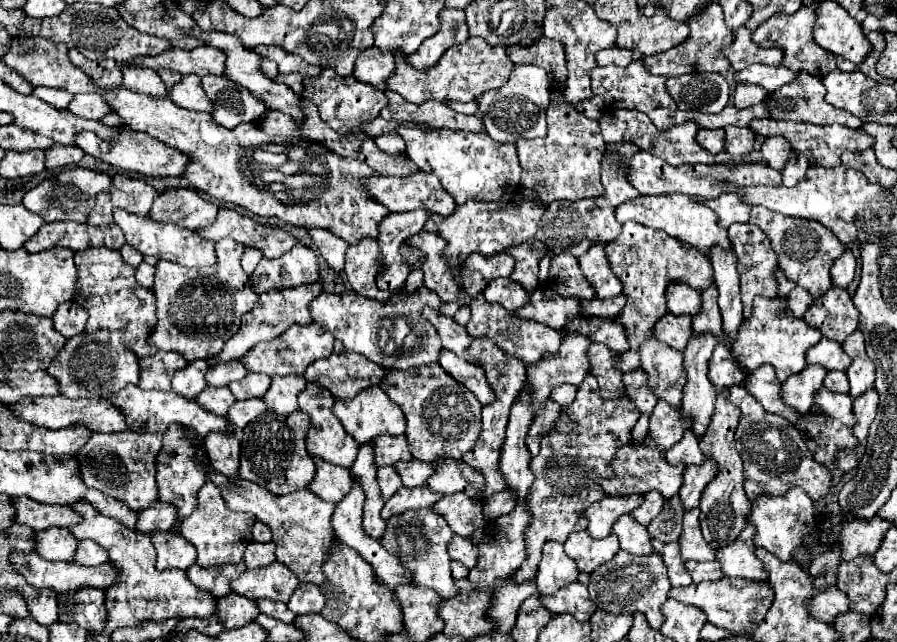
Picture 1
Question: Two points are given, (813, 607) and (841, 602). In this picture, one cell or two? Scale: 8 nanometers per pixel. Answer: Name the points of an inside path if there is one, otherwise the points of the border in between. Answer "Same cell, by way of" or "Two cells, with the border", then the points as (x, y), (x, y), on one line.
Same cell, by way of (827, 603)

